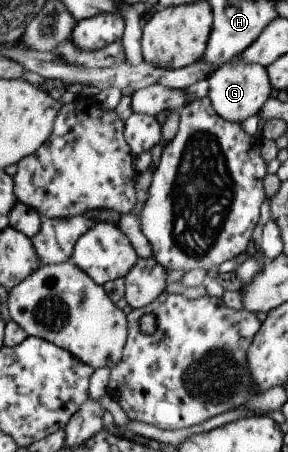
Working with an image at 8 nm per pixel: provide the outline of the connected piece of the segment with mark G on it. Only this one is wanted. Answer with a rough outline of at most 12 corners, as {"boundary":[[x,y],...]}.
{"boundary":[[235,61],[206,77],[207,97],[240,124],[271,93],[266,69]]}

